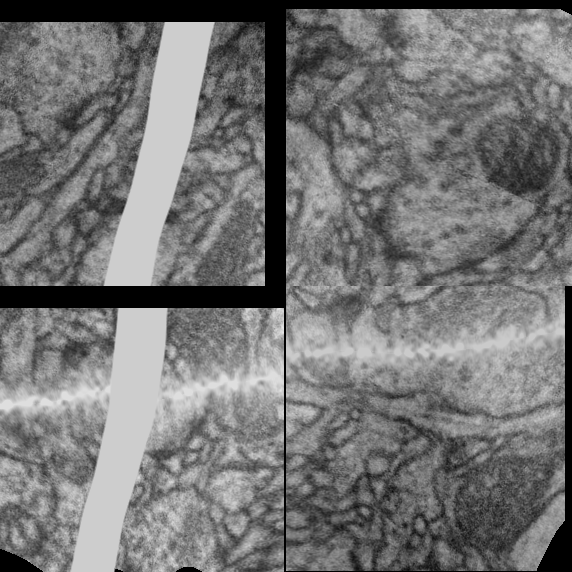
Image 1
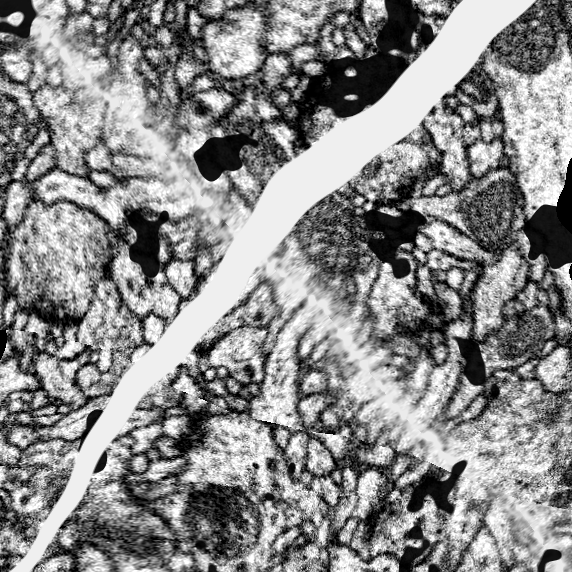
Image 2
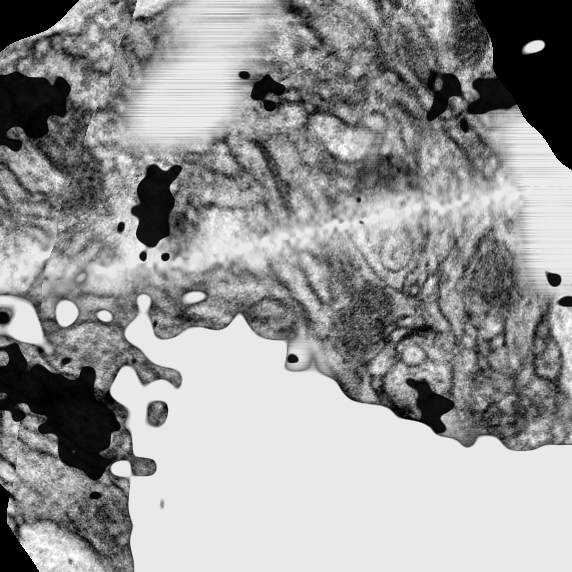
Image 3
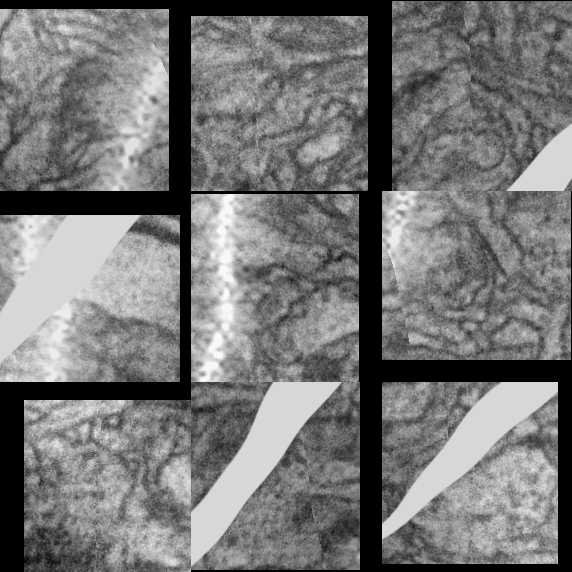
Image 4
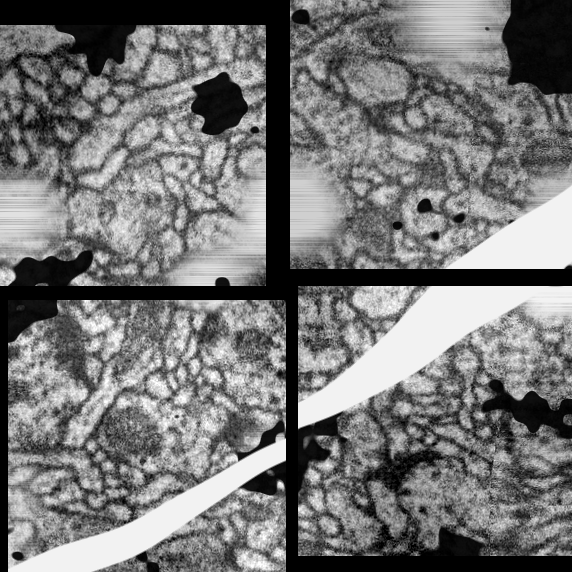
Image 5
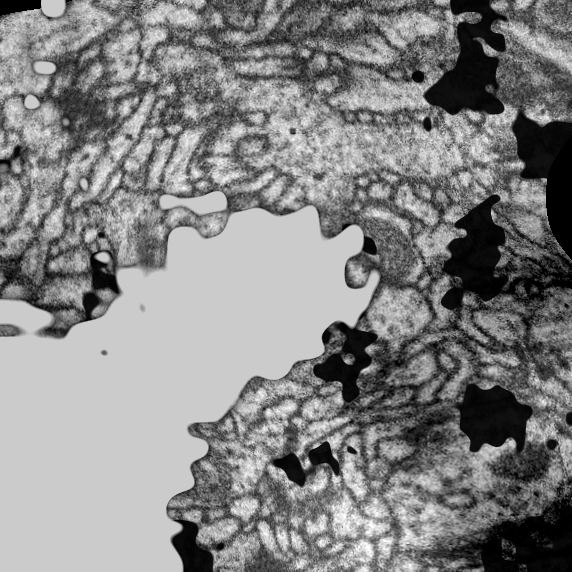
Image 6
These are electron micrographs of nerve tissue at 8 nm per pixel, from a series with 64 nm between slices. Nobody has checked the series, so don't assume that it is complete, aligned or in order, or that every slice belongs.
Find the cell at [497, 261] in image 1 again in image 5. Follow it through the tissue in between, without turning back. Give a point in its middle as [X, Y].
[418, 432]

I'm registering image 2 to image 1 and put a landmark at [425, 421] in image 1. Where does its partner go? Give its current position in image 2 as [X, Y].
[100, 183]

